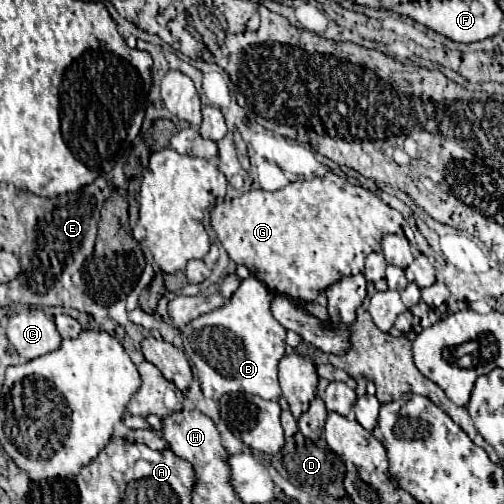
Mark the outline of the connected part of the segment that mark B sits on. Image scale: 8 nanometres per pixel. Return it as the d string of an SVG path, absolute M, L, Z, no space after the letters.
M249 277L233 293L227 305L213 309L181 329L185 353L199 373L201 389L207 399L219 399L225 393L253 393L277 401L281 387L277 363L285 355L285 329L271 315L273 293L255 277Z

